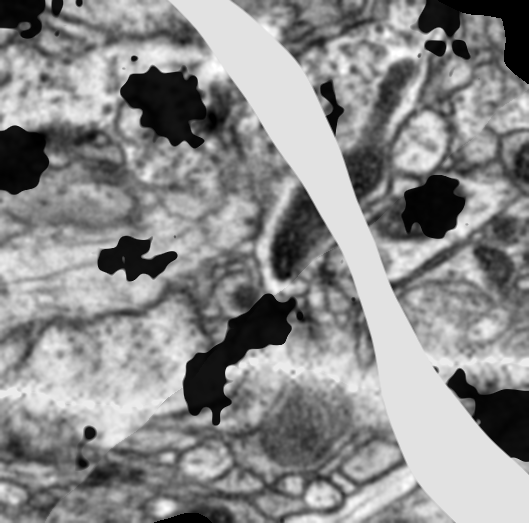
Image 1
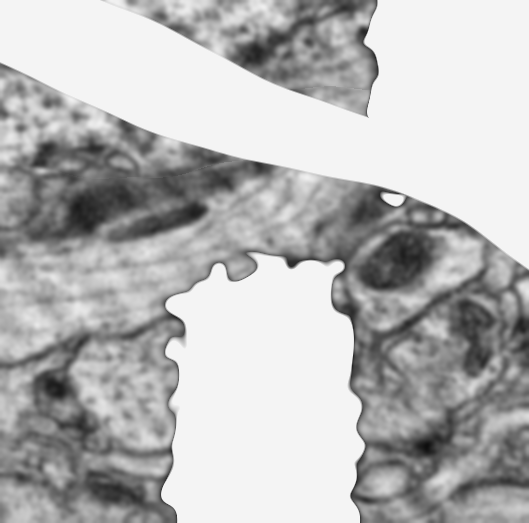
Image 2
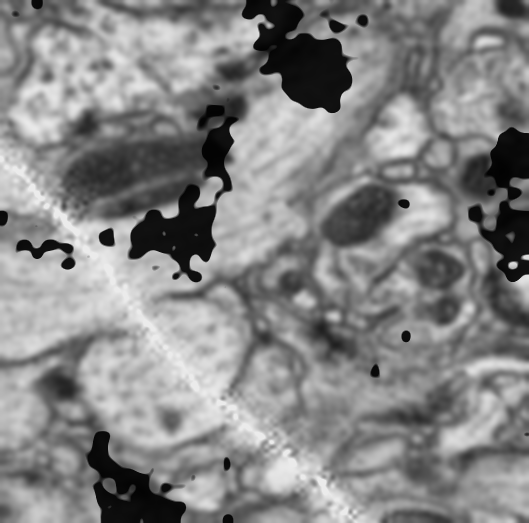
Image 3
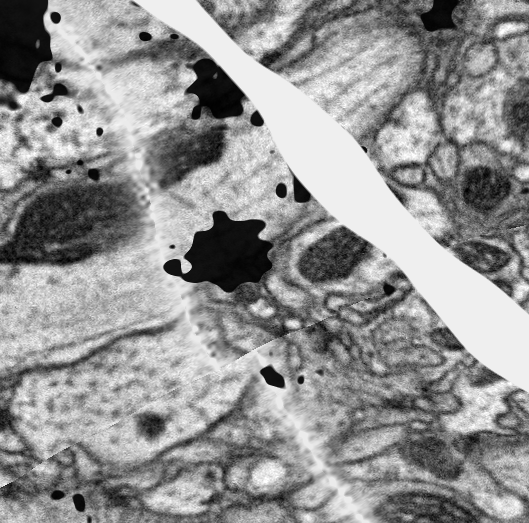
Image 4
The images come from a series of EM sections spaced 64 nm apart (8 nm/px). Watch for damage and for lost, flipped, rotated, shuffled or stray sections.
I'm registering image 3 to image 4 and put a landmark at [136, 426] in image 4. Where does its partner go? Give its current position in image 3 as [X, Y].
[156, 419]

